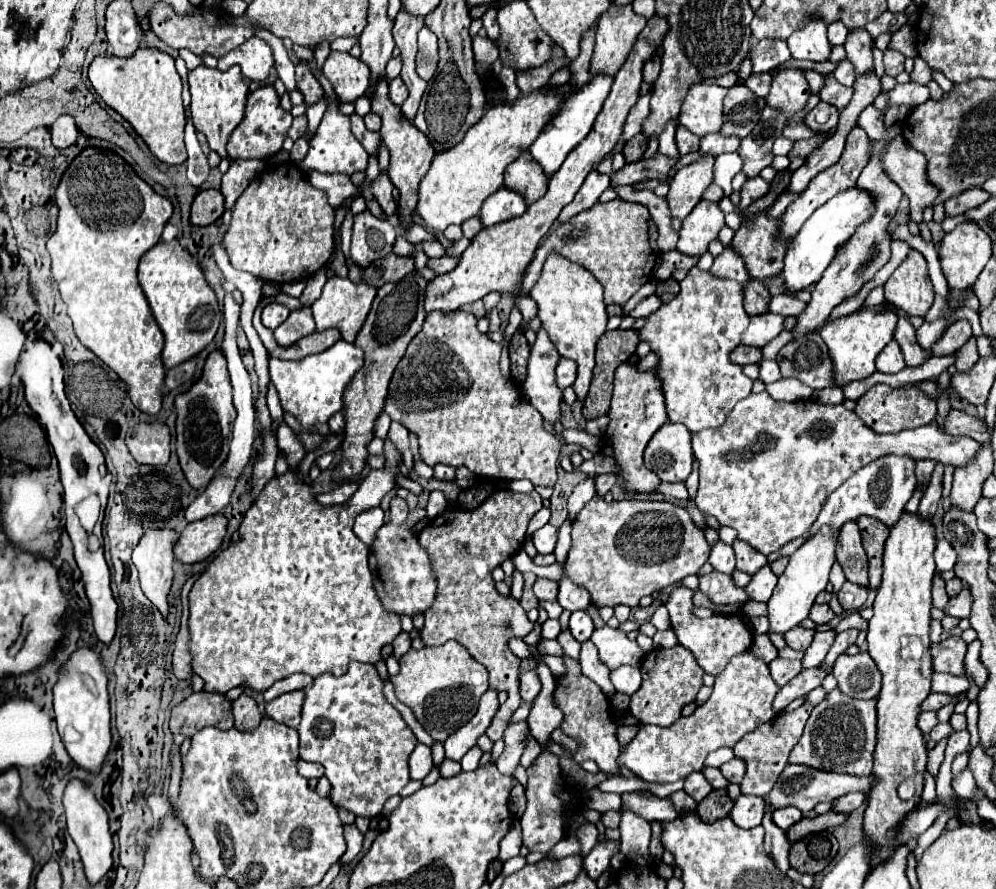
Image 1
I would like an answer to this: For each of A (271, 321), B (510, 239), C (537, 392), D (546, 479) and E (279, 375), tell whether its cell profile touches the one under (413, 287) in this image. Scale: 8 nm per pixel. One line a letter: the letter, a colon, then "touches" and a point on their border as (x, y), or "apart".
A: apart
B: touches (423, 297)
C: apart
D: touches (400, 360)
E: touches (354, 374)

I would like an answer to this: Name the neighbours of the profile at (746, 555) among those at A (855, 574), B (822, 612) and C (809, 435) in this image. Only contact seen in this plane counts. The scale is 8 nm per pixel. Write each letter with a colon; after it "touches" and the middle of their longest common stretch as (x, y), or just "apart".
A: apart
B: apart
C: touches (752, 546)

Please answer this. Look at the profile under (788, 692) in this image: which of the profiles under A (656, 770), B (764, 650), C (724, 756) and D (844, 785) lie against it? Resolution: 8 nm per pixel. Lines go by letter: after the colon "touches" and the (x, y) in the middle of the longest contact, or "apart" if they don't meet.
A: touches (772, 702)
B: apart
C: apart
D: apart

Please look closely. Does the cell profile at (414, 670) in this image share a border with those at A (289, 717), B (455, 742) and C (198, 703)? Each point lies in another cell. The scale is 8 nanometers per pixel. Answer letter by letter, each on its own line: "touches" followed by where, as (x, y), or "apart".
A: apart
B: touches (474, 714)
C: apart

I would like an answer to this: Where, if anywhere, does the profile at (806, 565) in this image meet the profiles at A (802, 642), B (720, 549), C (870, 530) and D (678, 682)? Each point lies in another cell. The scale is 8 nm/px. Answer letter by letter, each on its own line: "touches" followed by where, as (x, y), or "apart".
A: touches (790, 629)
B: apart
C: apart
D: apart

